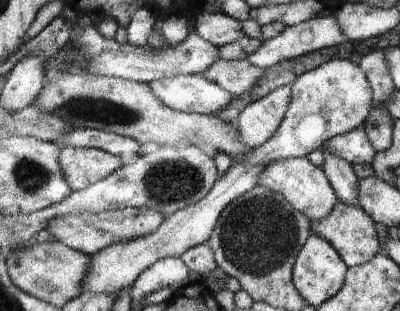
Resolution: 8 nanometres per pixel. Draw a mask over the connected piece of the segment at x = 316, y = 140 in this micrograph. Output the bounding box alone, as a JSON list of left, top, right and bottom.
[84,59,374,294]

